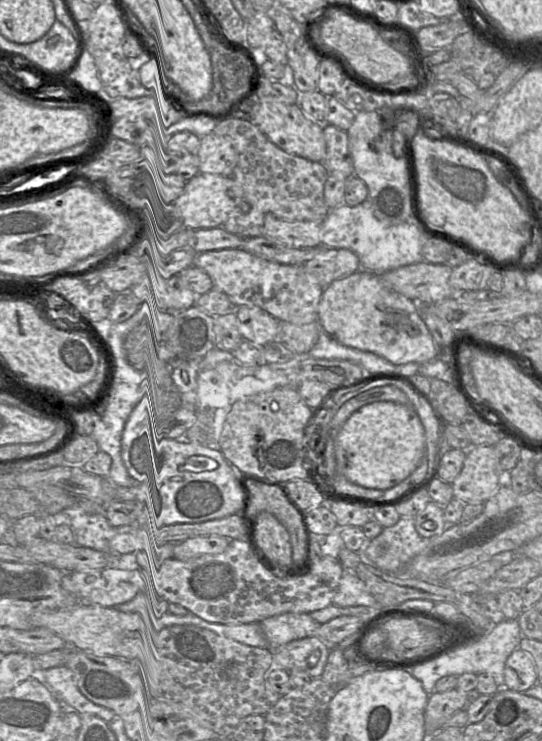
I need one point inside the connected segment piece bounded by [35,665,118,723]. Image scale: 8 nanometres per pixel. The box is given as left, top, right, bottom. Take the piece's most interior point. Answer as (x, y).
(60, 680)

